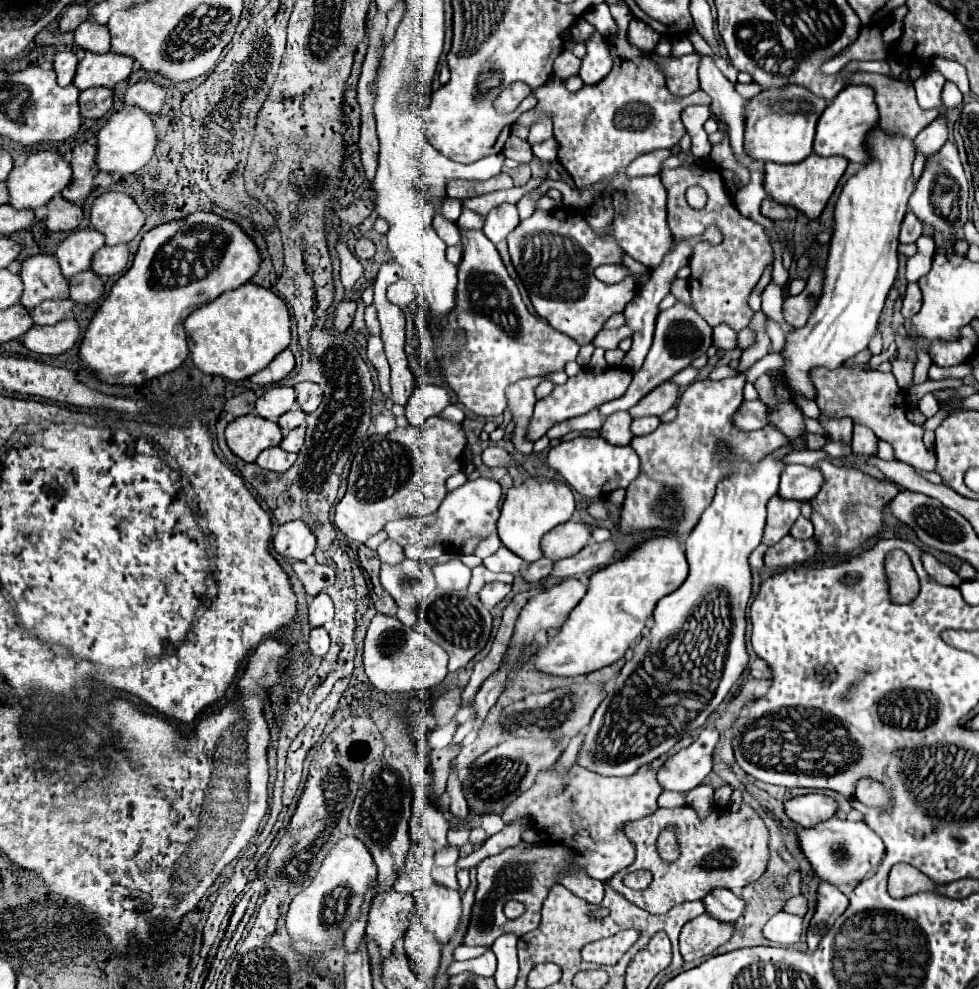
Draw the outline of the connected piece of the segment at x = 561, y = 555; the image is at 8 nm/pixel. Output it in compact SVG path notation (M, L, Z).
M571 519L551 529L547 537L543 537L541 551L543 551L543 557L551 561L559 561L579 553L589 543L589 539L591 539L591 529L585 523L577 523Z

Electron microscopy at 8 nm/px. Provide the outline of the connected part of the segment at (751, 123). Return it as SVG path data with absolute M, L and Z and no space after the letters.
M791 85L779 89L763 89L751 97L745 107L745 153L755 161L771 161L779 165L799 163L813 153L815 125L827 107L827 101L815 97L811 91Z

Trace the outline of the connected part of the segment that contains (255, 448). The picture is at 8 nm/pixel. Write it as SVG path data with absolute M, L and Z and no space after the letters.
M243 415L227 425L225 439L235 457L245 463L255 463L263 449L281 443L283 433L277 423L261 419L259 415Z

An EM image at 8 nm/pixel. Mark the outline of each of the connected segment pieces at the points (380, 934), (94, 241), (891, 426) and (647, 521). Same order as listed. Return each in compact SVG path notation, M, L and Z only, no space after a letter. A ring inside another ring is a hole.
M397 891L379 893L375 895L369 911L367 935L379 945L379 951L383 955L389 955L393 951L395 941L401 939L403 933L407 931L411 917L413 917L411 895Z
M95 229L73 231L65 241L59 243L59 247L53 253L59 261L63 277L69 279L75 273L81 273L83 269L89 269L93 253L99 251L103 245L105 237Z
M815 369L815 387L817 387L817 405L827 417L849 417L853 423L867 425L879 439L889 441L895 449L899 461L913 465L915 469L935 471L935 455L923 445L923 427L913 425L905 413L897 413L905 405L905 393L899 389L893 373L883 371L863 371L863 369L845 369L835 371Z
M741 373L723 381L705 379L691 383L677 403L679 413L675 421L661 423L653 433L631 439L631 447L641 461L641 471L627 487L627 497L621 511L623 533L663 529L681 539L687 537L697 525L701 513L711 505L715 485L727 477L729 465L717 455L719 441L733 445L735 453L743 455L751 463L787 443L787 439L773 427L745 433L731 425L731 417L743 401L745 381L745 375Z

